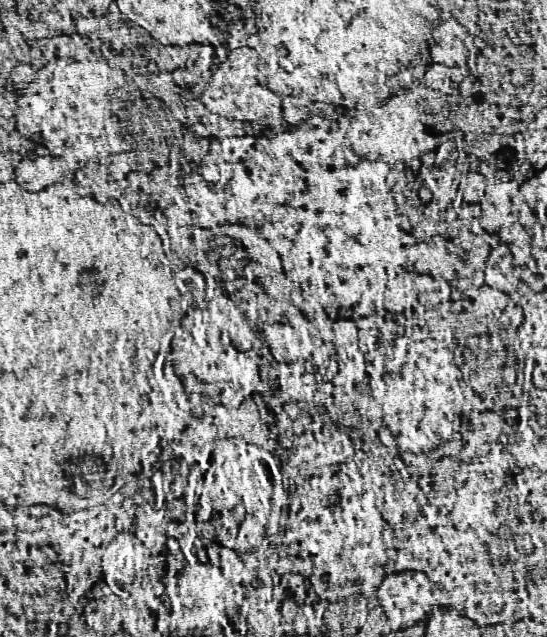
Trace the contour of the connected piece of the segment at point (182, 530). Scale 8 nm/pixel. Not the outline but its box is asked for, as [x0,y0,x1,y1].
[167,522,207,562]

